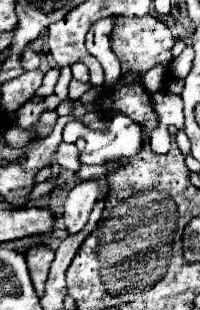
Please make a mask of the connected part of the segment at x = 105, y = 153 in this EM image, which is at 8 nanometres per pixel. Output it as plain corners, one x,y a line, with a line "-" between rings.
116,115
112,117
106,137
100,137
98,143
98,147
84,147
78,151
78,161
84,161
84,165
102,165
106,161
136,155
142,151
142,127
126,119
126,115

